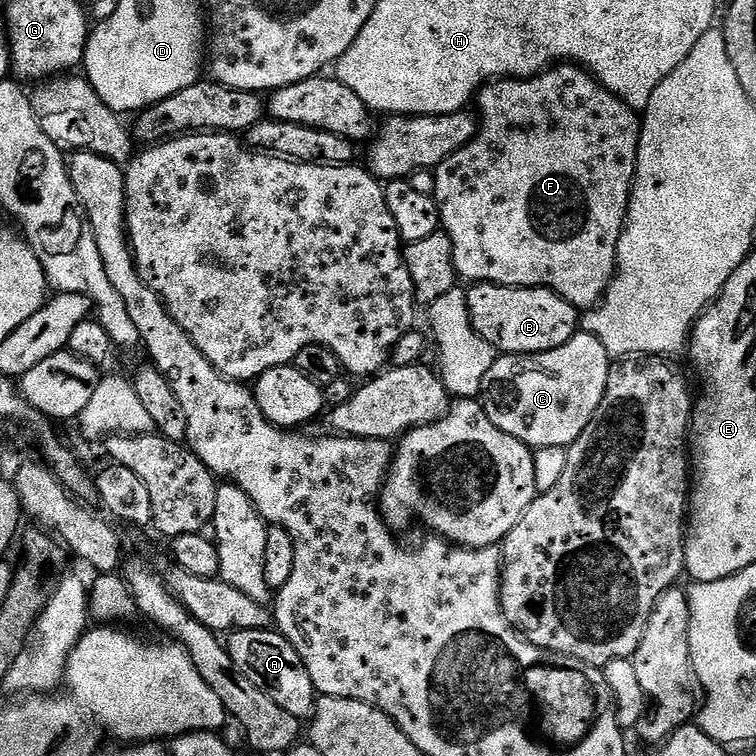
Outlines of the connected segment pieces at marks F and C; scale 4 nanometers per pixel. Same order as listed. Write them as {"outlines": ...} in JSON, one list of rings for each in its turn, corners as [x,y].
{"outlines":[[[[561,62],[537,76],[496,78],[478,93],[480,112],[476,136],[462,150],[450,154],[434,170],[436,203],[440,205],[441,229],[454,242],[454,266],[461,281],[472,284],[501,284],[511,288],[548,288],[557,292],[577,310],[591,310],[604,298],[612,277],[616,275],[618,242],[628,219],[628,199],[632,193],[632,179],[636,176],[636,159],[640,141],[640,120],[630,106],[622,103],[610,90],[601,86],[591,72],[571,62]]],[[[583,330],[577,331],[576,336],[566,342],[566,346],[558,346],[558,350],[529,356],[501,355],[494,366],[490,366],[490,374],[486,374],[482,382],[484,412],[490,422],[498,426],[498,430],[518,438],[533,450],[546,446],[567,448],[580,437],[582,430],[586,430],[594,410],[598,410],[608,388],[609,367],[610,357],[606,346],[602,346],[598,338]]]]}

